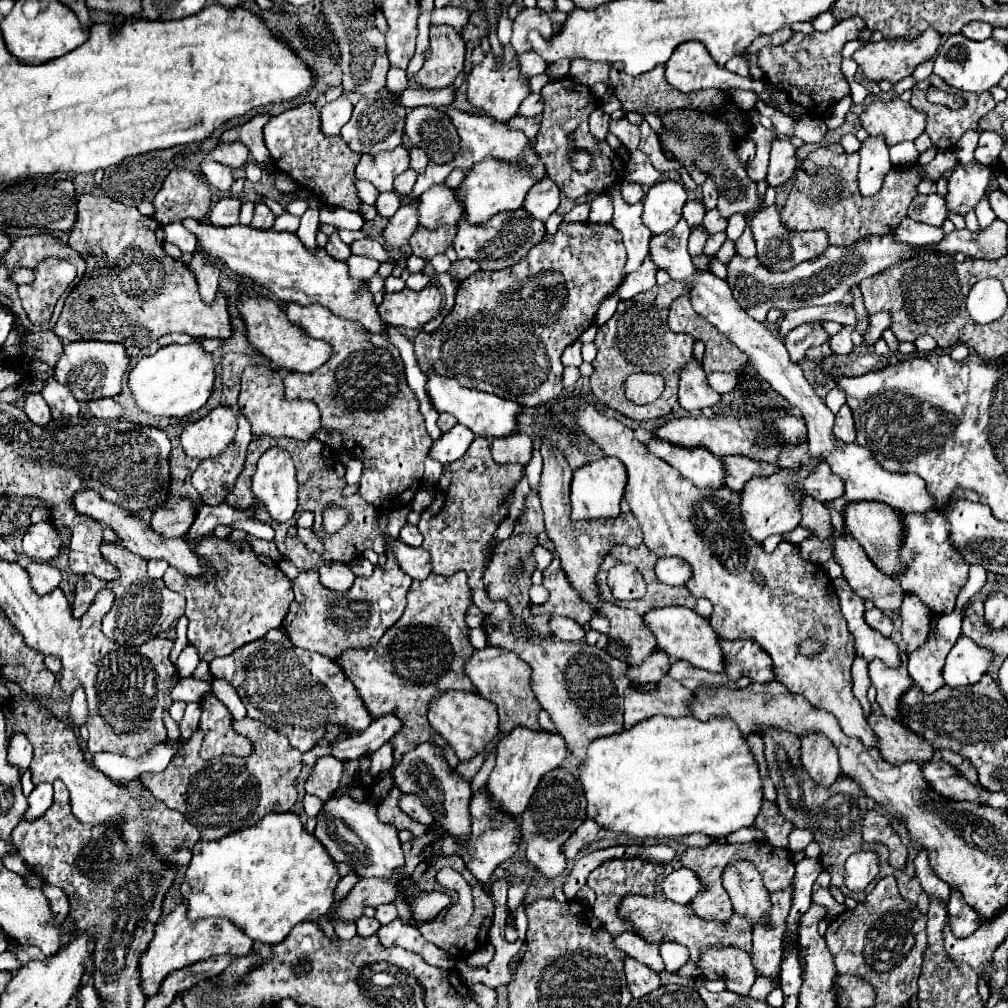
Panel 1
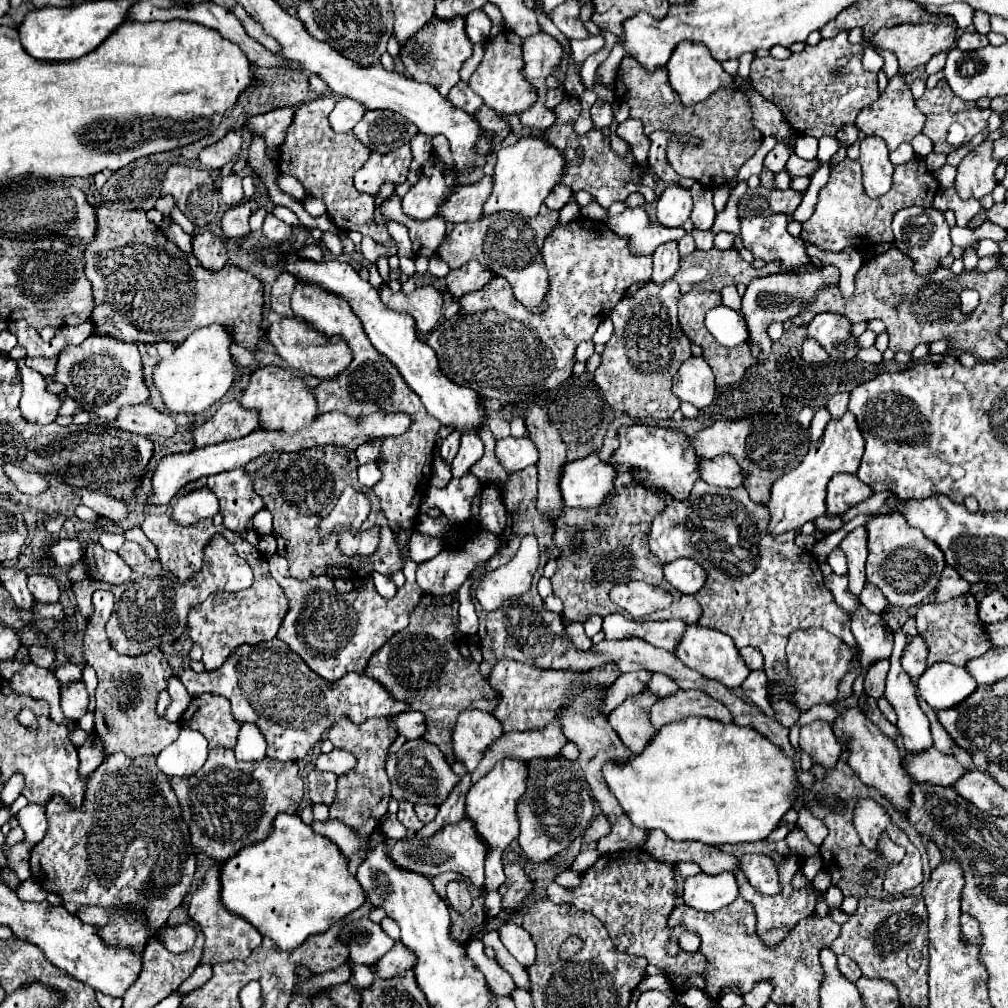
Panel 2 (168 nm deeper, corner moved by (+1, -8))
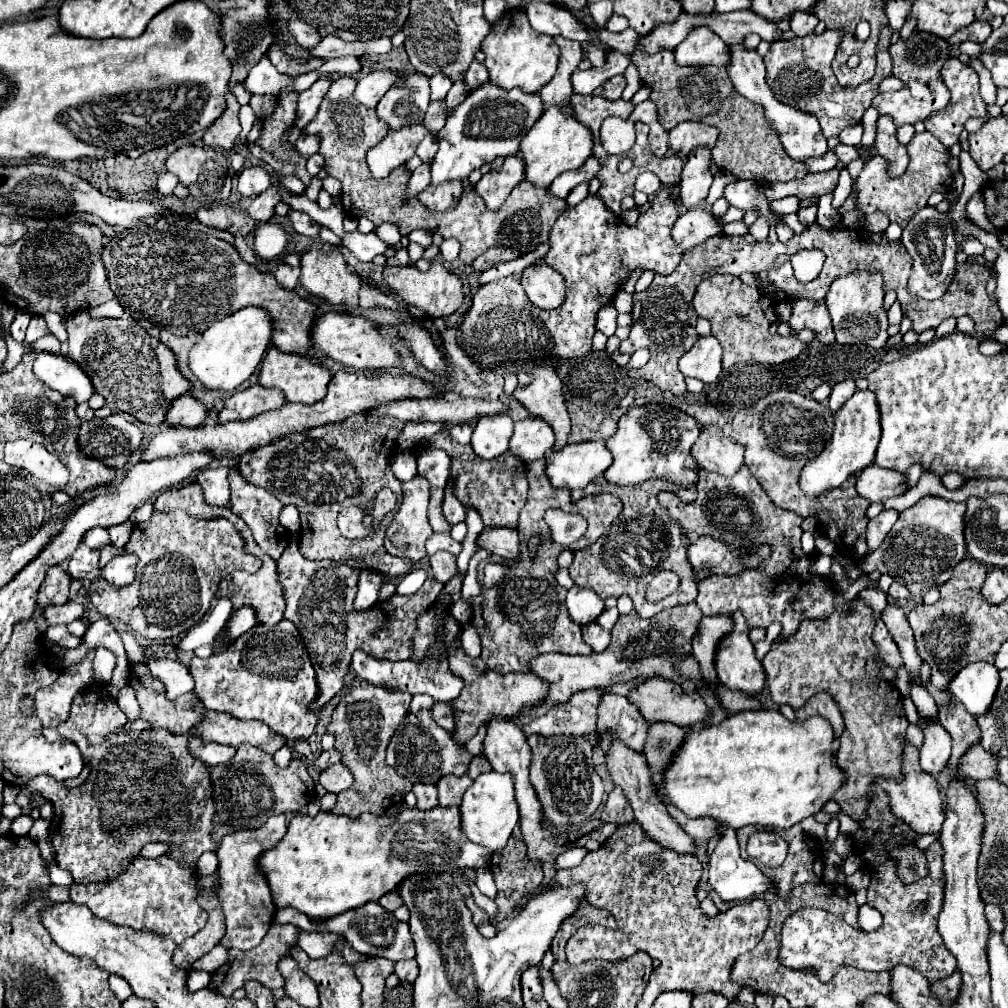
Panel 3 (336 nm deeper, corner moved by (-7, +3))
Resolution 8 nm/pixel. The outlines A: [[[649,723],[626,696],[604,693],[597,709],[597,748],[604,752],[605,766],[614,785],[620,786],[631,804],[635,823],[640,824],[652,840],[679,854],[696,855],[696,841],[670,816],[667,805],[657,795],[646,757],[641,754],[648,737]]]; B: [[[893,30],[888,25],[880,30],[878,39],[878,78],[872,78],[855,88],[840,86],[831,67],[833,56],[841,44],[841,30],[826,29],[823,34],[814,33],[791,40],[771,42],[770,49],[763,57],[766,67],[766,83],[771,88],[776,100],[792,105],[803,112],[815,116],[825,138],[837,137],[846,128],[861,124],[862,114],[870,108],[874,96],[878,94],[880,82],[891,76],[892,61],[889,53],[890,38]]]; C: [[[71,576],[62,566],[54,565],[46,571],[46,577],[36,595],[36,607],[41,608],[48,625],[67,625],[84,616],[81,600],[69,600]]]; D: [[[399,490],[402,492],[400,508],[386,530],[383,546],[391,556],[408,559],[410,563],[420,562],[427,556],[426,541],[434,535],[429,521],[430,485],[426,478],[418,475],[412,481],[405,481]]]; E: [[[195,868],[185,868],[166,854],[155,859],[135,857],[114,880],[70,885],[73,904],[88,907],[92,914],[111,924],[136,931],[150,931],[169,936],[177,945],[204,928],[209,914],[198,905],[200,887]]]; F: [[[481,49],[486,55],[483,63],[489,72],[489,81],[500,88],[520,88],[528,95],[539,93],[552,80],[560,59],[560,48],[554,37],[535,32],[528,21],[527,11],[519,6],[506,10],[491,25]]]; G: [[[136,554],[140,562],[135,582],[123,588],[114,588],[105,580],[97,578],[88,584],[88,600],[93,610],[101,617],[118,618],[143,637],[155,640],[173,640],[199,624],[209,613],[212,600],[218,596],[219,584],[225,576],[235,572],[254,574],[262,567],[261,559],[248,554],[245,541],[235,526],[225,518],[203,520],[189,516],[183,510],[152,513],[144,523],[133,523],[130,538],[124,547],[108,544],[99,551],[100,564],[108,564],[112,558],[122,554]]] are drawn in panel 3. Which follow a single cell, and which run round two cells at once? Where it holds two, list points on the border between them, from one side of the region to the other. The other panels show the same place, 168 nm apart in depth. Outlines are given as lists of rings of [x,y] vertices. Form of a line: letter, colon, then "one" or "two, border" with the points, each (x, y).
A: two, border (640, 753), (616, 738), (608, 746), (606, 757)
B: one
C: two, border (70, 600), (61, 604), (46, 606), (42, 610)
D: one
E: one
F: one
G: one

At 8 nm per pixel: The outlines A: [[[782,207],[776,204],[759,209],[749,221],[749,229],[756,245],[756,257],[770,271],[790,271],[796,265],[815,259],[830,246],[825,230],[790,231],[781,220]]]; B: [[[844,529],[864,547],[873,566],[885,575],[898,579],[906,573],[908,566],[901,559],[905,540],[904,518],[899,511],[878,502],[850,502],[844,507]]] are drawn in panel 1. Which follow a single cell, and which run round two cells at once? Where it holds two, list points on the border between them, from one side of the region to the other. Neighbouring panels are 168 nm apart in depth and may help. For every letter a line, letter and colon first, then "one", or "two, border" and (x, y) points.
A: one
B: one

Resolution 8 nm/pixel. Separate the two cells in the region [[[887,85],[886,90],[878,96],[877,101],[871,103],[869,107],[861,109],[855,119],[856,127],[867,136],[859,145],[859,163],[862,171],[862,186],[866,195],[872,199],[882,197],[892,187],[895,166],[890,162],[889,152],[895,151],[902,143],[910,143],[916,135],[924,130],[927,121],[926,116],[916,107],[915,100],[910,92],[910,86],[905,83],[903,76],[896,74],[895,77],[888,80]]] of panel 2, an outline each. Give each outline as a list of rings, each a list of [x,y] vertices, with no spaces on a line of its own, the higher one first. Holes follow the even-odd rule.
[[[896,74],[888,80],[886,90],[878,96],[875,103],[869,107],[861,109],[855,119],[855,125],[866,136],[878,136],[887,143],[889,152],[895,151],[902,143],[910,143],[916,135],[924,130],[926,116],[918,110],[910,86],[908,86],[903,76]]]
[[[867,136],[859,149],[864,191],[872,199],[880,198],[891,189],[895,169],[890,162],[887,143],[881,137]]]

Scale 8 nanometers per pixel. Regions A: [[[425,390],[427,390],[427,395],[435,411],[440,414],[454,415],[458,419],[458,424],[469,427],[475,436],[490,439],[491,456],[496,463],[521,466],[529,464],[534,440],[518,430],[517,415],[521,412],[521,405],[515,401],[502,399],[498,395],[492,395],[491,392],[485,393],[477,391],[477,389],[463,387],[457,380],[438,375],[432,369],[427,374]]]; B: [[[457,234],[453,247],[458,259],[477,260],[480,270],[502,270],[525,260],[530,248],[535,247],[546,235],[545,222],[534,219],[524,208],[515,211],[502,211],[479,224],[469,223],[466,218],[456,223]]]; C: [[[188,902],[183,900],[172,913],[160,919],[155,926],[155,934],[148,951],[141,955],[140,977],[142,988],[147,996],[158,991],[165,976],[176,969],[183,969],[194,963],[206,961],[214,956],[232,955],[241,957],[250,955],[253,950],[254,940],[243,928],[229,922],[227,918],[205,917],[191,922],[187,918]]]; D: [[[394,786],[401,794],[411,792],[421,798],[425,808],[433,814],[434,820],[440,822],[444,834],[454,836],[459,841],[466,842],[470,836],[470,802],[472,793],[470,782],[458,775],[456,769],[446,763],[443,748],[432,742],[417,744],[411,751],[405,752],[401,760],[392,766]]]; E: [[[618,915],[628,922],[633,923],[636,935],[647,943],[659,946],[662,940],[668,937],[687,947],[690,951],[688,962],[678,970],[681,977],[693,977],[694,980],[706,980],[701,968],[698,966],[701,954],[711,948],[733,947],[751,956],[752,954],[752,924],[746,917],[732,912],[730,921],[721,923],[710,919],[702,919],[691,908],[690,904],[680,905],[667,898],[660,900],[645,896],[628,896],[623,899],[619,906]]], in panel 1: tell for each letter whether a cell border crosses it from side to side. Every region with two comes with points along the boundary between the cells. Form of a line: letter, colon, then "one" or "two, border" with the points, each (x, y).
A: two, border (518, 430), (504, 436), (490, 439)
B: one
C: one
D: one
E: one

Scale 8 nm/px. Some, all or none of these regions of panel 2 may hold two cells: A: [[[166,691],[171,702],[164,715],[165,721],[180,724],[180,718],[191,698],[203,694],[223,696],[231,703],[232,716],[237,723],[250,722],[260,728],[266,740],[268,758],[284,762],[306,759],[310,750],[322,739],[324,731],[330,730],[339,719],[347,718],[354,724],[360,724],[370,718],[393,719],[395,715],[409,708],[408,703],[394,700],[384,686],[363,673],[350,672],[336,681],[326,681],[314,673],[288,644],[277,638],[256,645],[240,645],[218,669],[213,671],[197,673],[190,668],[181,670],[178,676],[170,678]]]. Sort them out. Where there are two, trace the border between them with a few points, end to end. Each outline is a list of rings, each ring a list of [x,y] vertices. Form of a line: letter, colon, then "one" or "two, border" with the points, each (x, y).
A: two, border (178, 675), (183, 687), (191, 697)

